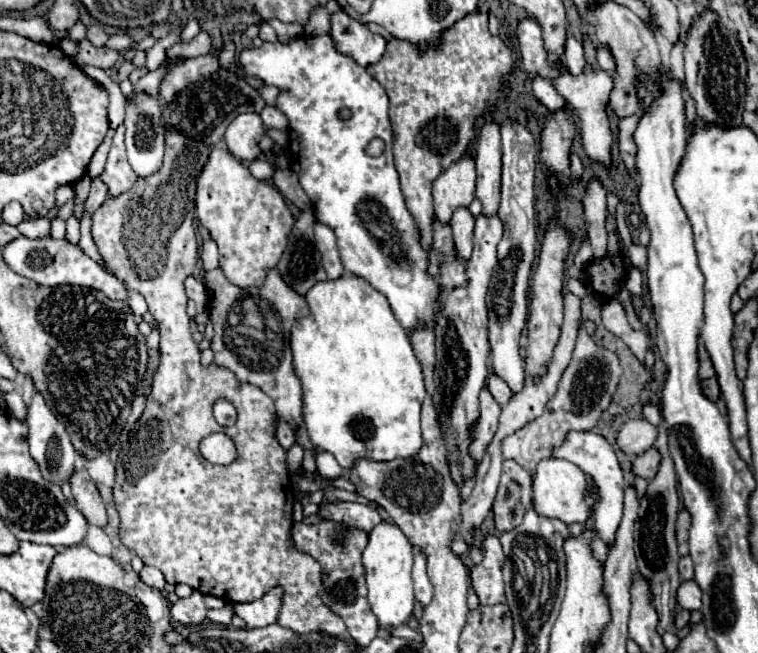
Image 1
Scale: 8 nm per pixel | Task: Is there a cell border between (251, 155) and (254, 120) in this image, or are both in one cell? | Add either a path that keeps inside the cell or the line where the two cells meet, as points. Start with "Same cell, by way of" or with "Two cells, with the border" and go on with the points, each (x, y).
Same cell, by way of (245, 138)

